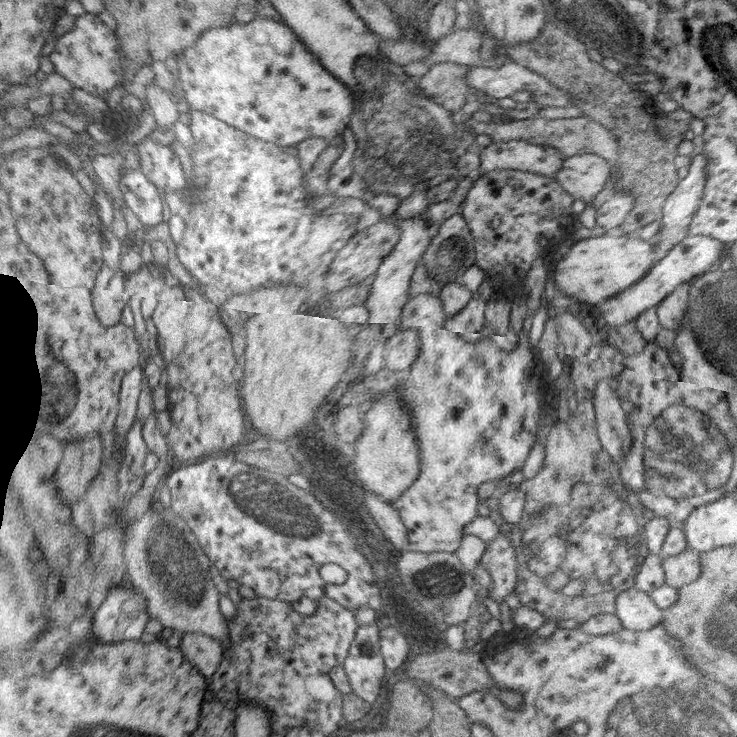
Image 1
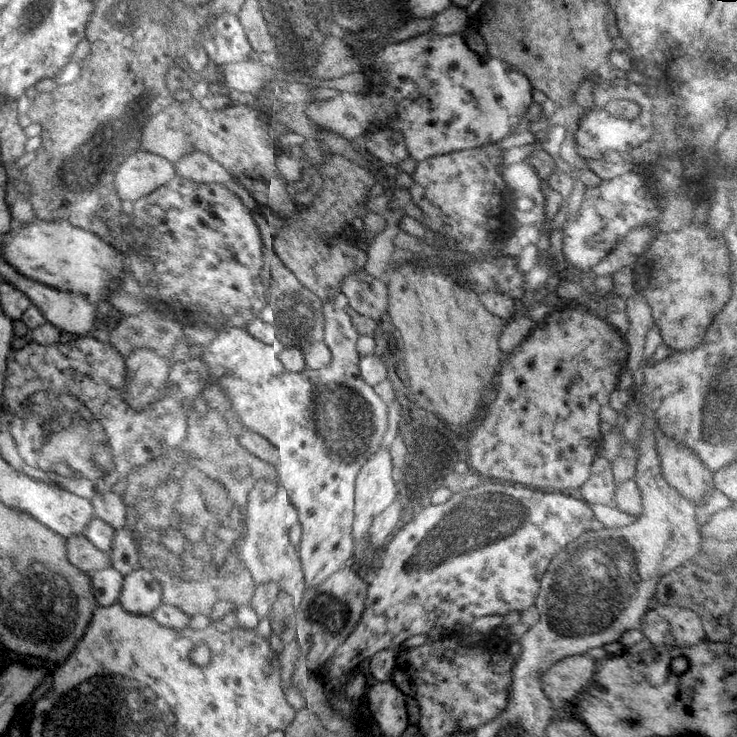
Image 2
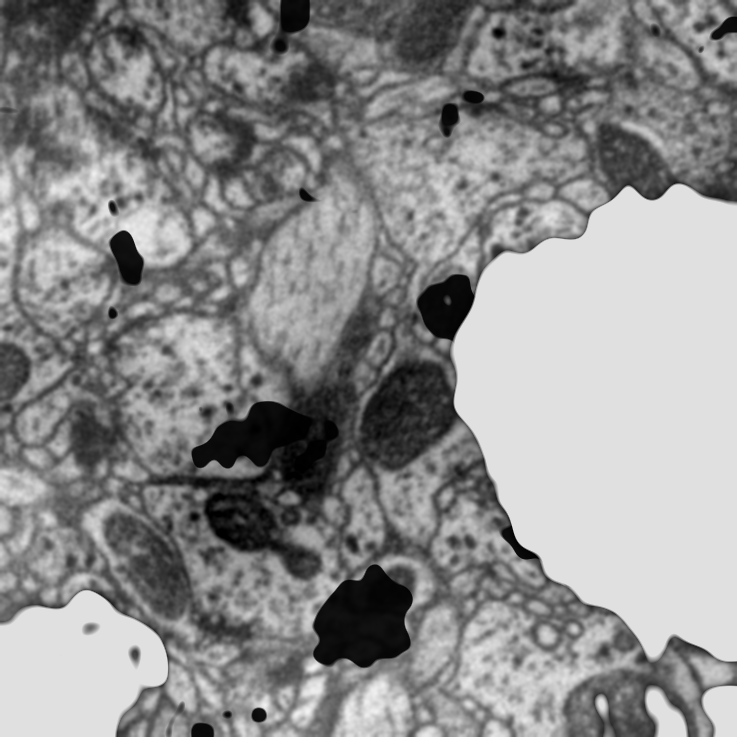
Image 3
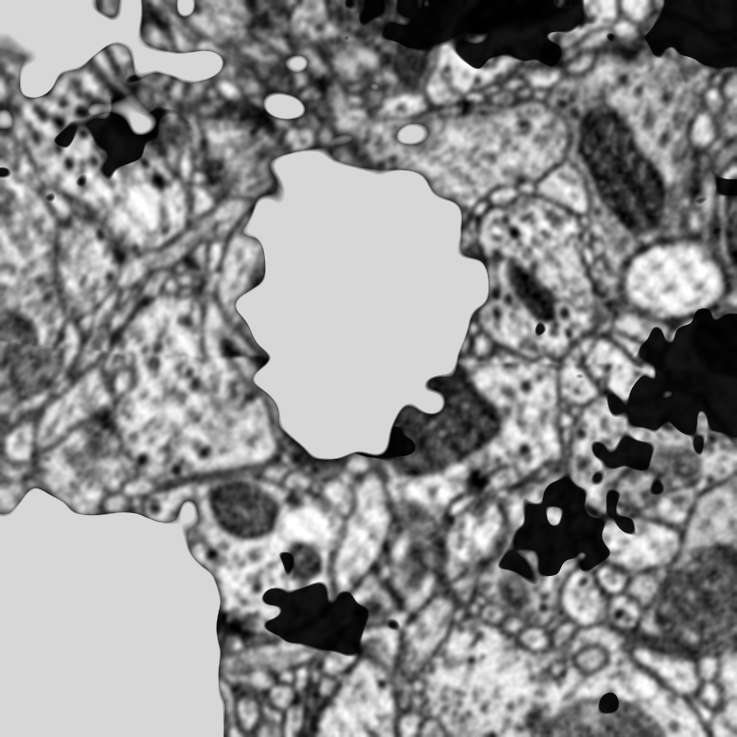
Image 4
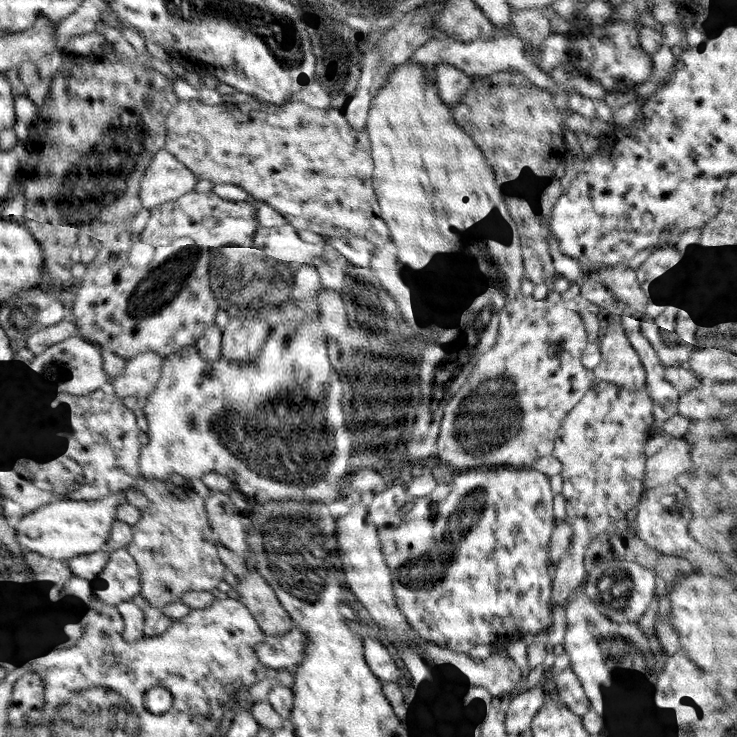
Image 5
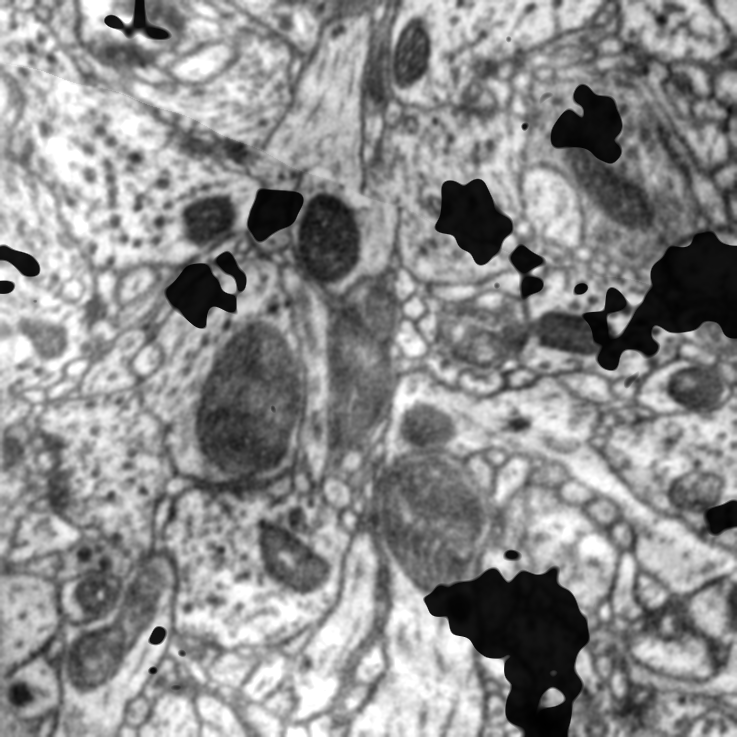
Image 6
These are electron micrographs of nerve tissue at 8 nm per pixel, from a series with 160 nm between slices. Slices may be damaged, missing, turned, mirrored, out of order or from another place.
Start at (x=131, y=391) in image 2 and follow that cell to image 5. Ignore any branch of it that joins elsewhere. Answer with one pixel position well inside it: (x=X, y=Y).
(x=139, y=376)

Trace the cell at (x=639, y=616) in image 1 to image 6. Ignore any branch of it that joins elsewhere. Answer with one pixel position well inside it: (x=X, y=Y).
(x=623, y=600)

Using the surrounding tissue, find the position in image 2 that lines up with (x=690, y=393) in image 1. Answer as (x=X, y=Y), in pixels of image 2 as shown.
(x=33, y=373)

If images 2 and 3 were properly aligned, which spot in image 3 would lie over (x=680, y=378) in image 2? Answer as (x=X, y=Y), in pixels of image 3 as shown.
(x=44, y=364)

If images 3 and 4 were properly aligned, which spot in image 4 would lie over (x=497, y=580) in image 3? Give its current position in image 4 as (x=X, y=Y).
(x=479, y=603)

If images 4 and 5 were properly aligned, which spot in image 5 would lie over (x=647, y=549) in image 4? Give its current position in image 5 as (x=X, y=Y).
(x=51, y=531)

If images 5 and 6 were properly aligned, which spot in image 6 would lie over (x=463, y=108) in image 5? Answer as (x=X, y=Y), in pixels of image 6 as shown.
(x=280, y=115)

